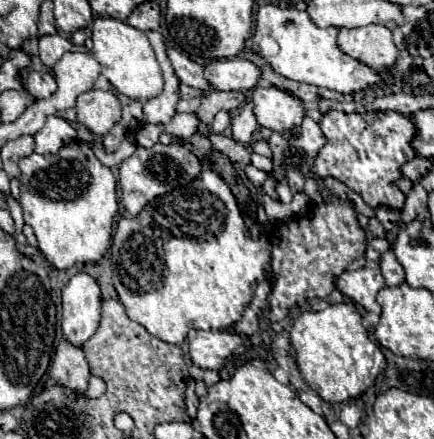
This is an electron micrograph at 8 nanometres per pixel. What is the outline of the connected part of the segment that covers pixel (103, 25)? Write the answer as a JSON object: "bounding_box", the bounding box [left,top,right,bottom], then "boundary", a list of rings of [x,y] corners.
{"bounding_box":[92,17,162,101],"boundary":[[[96,17],[92,23],[92,41],[92,55],[102,65],[102,75],[114,85],[118,93],[142,101],[152,99],[162,91],[162,69],[144,31],[112,17]]]}

